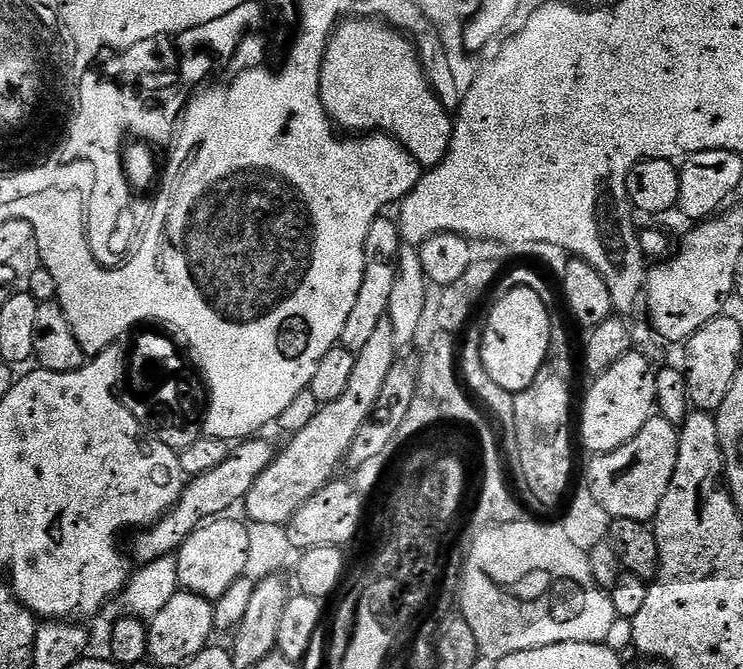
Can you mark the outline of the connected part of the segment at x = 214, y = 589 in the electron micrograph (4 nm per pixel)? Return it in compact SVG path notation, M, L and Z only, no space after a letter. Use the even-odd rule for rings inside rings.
M212 518L201 524L185 538L175 553L179 587L213 602L222 598L222 594L226 594L226 590L230 590L230 586L244 575L249 557L249 525L243 519L224 519L228 518Z

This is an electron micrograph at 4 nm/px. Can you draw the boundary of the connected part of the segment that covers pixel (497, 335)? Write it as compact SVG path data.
M519 286L509 287L509 292L488 312L488 321L482 324L484 337L480 343L482 362L486 366L486 374L502 386L502 390L510 390L513 394L526 390L530 382L542 370L542 362L548 356L550 346L550 326L553 313L549 305L544 303L534 290Z

